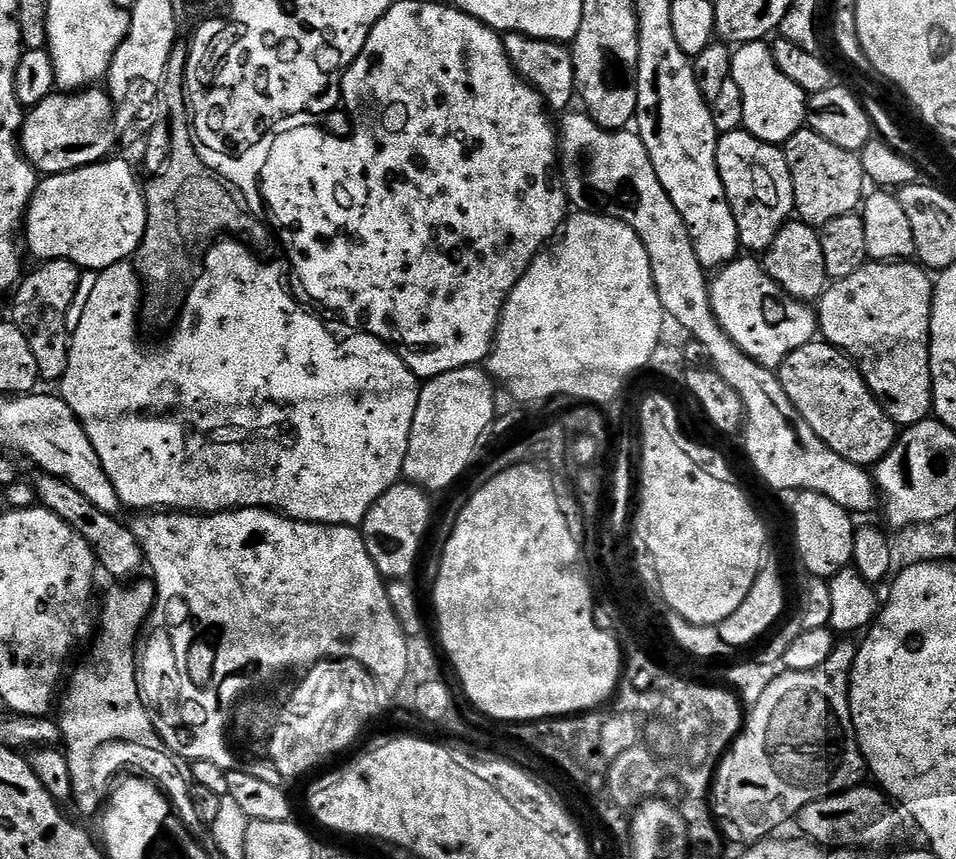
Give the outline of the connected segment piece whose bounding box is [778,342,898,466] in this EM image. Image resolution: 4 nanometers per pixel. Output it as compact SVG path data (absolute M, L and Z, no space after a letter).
M813 342L794 350L778 369L782 390L794 402L798 414L846 462L875 466L898 439L898 426L888 417L880 401L872 395L868 383L853 360L827 342Z

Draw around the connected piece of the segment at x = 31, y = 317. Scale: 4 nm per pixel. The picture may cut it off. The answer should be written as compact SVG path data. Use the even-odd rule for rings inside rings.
M45 260L36 267L40 268L34 269L32 273L29 271L21 279L11 297L13 300L10 320L11 323L20 327L22 334L26 334L26 342L30 342L30 350L34 350L34 358L38 358L41 381L59 382L66 374L68 365L68 345L70 343L68 311L71 310L76 295L78 295L77 300L81 295L82 270L69 260Z

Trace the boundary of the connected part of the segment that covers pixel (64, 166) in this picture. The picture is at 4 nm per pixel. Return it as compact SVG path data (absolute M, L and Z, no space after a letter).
M96 86L73 94L50 95L25 115L18 139L21 152L40 174L57 176L59 172L98 164L111 153L108 151L116 140L118 144L116 105L107 91Z

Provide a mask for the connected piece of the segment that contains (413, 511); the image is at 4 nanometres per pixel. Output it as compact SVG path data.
M398 482L370 506L362 525L362 535L366 550L385 581L408 580L415 573L430 532L428 523L432 520L432 504L428 500L431 500L429 493L423 488Z

